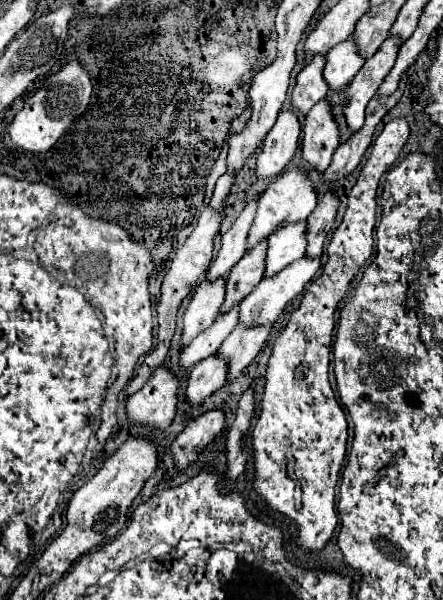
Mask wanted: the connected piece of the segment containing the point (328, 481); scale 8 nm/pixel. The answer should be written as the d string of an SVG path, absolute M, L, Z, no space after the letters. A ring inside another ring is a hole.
M395 119L385 125L373 141L357 183L349 193L343 223L333 231L327 247L327 263L321 275L307 287L301 305L293 311L285 331L275 339L267 367L267 383L261 401L261 415L253 427L255 489L275 511L293 517L299 525L297 545L305 551L321 551L335 531L335 485L347 451L347 421L329 383L329 353L335 327L335 311L351 293L353 279L373 255L373 227L377 211L377 189L383 173L393 167L405 141L409 125ZM301 485L301 509L295 509L293 491Z

